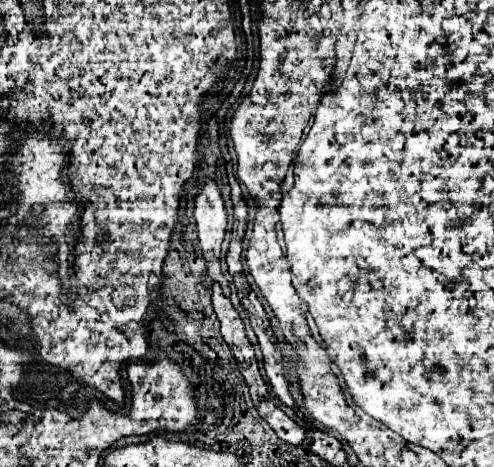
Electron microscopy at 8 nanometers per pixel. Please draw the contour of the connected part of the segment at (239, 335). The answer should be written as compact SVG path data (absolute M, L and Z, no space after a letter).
M213 284L213 308L215 308L215 314L221 322L221 336L225 340L231 340L229 346L233 346L233 350L239 350L239 352L243 348L253 348L245 336L243 320L239 318L237 310L233 308L231 300L223 294L219 284Z

